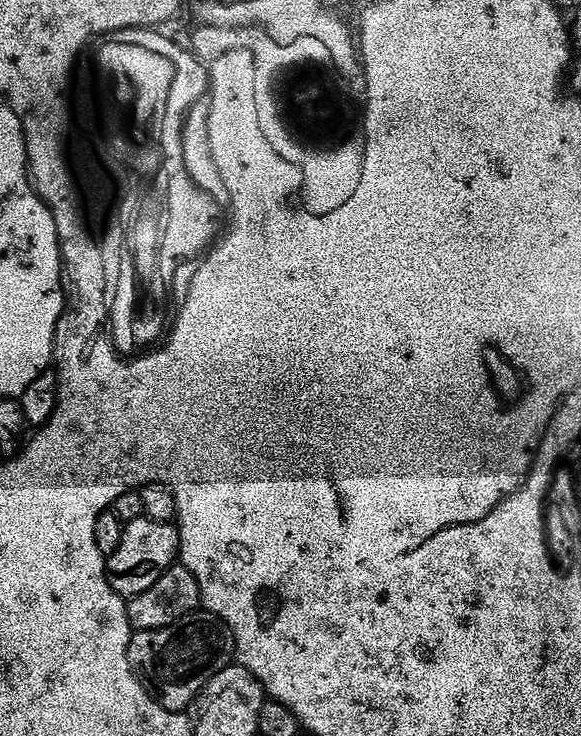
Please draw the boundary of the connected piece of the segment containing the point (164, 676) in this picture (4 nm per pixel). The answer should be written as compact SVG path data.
M204 614L201 628L192 623L181 622L172 628L149 632L133 631L128 647L133 668L151 685L160 703L172 712L191 709L209 682L222 670L233 667L238 656L236 634L220 617Z

